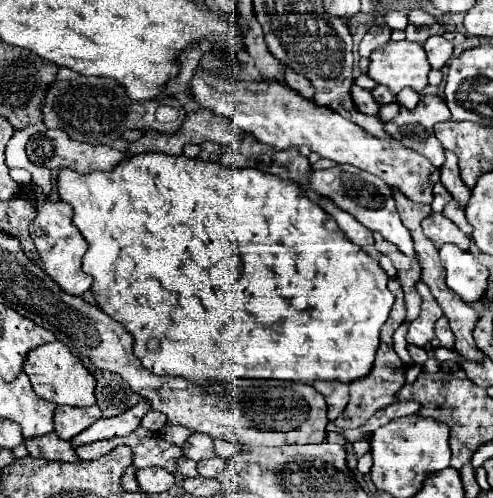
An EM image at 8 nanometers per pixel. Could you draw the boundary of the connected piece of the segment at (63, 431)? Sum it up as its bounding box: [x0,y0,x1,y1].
[54,404,102,440]

